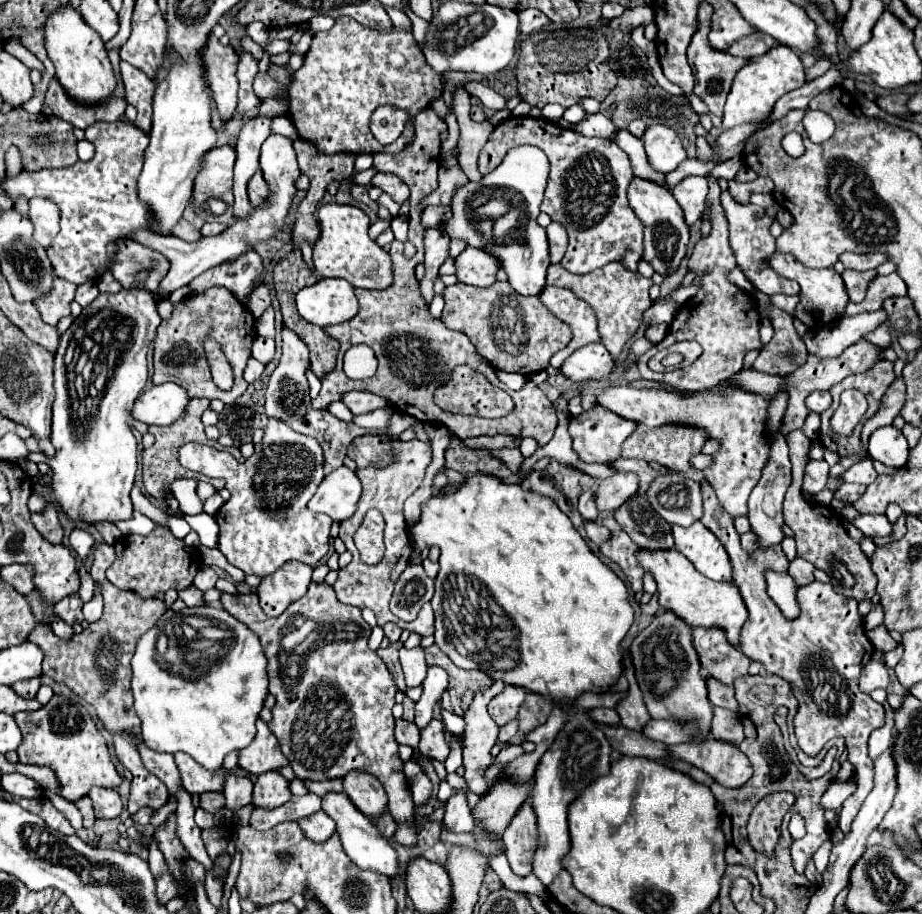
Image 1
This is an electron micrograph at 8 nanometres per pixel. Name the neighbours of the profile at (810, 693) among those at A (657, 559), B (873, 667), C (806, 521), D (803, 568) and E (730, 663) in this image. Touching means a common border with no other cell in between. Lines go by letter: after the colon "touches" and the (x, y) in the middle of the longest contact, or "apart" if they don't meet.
A: touches (745, 609)
B: touches (859, 678)
C: touches (842, 594)
D: touches (806, 584)
E: touches (744, 653)

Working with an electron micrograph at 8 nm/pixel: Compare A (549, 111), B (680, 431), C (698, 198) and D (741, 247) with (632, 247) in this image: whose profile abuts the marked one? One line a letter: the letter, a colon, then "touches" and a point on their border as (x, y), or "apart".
A: touches (549, 120)
B: apart
C: apart
D: apart

